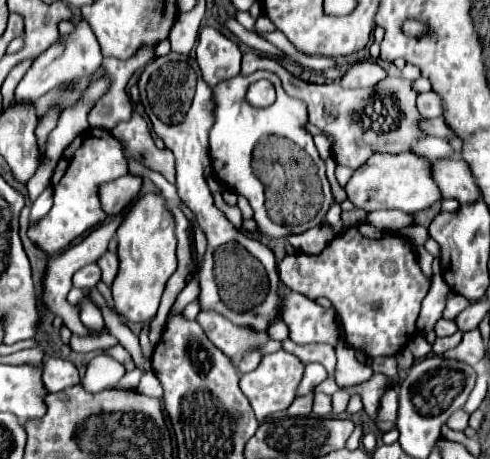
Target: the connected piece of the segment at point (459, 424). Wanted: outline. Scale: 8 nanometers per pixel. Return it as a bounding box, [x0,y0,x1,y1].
[448,410,470,432]

